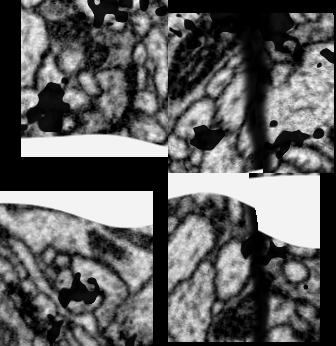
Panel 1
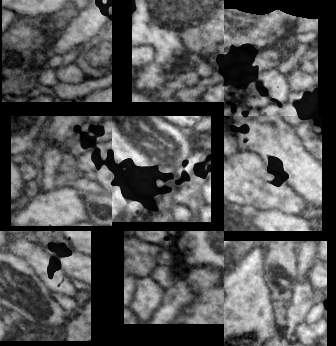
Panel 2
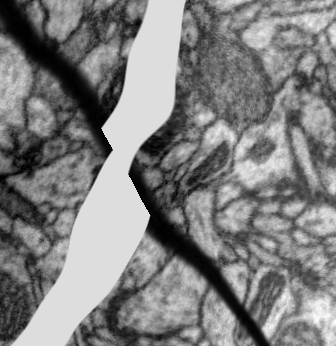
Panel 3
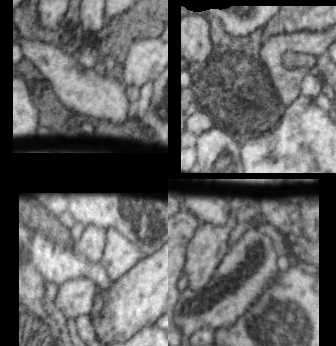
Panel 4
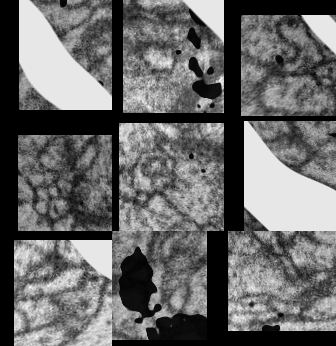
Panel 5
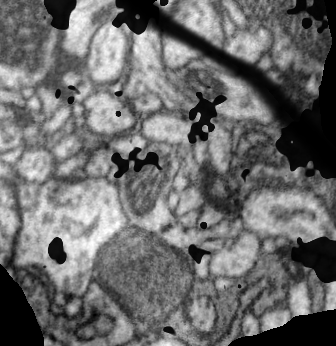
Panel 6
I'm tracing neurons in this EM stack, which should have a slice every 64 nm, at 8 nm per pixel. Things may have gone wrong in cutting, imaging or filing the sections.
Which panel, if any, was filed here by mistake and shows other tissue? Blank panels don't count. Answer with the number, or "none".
5

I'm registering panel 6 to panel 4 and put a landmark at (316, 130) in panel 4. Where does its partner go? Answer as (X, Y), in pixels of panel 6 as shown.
(60, 268)

